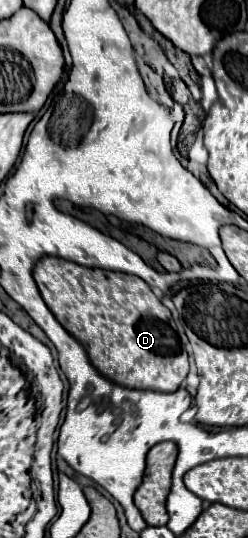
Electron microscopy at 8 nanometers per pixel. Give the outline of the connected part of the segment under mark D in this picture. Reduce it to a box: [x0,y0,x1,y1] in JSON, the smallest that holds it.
[34,257,188,393]

